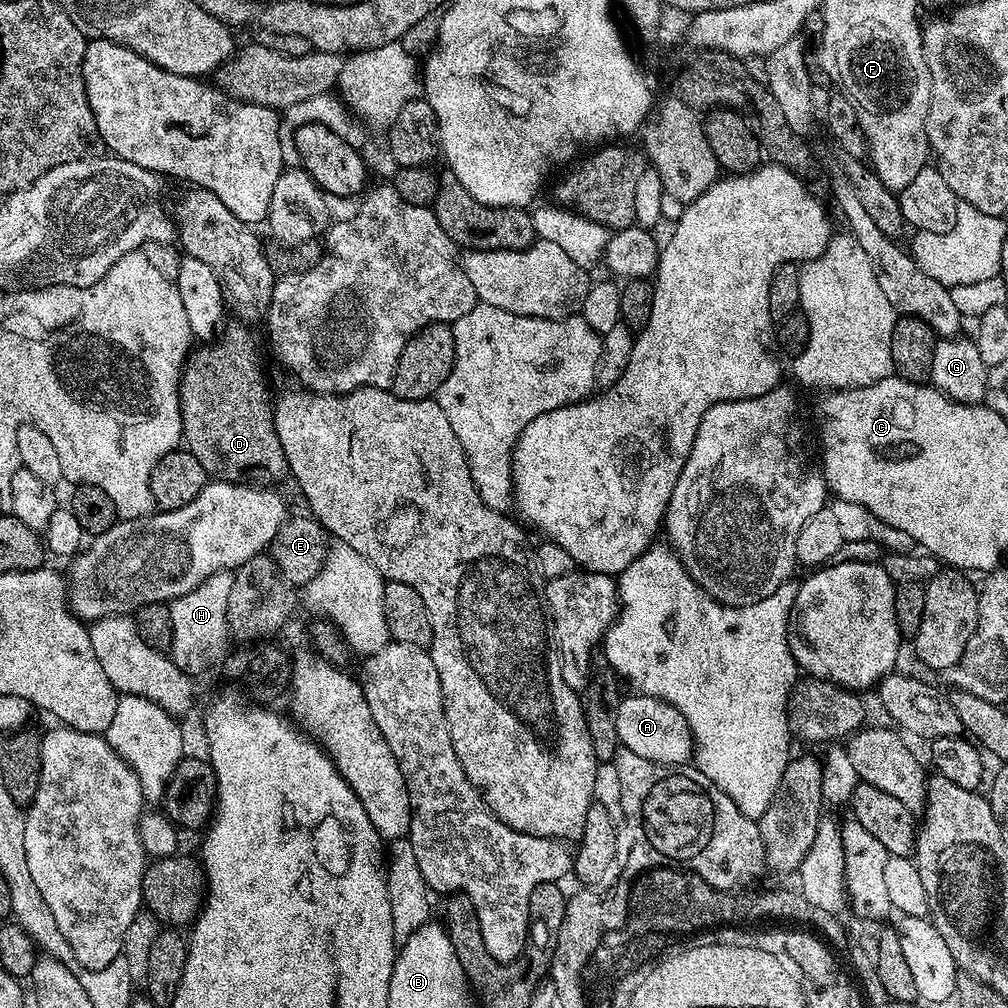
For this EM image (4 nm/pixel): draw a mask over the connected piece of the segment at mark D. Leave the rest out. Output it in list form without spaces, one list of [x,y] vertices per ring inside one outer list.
[[[229,319],[223,335],[201,343],[194,354],[189,355],[180,382],[180,413],[184,422],[182,440],[187,451],[194,453],[198,462],[202,462],[209,477],[229,480],[232,484],[272,486],[277,483],[275,480],[289,475],[288,459],[278,438],[274,404],[271,399],[268,401],[268,388],[263,384],[260,356],[252,352],[252,336],[243,327],[247,328],[239,319]]]

